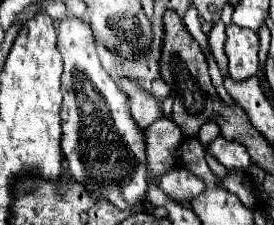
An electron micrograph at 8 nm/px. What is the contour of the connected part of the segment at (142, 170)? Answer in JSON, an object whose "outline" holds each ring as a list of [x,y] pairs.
{"outline":[[[65,17],[59,23],[57,47],[61,47],[63,55],[61,147],[69,165],[75,165],[75,159],[83,161],[89,177],[89,181],[83,181],[83,185],[89,189],[89,193],[97,195],[101,201],[117,205],[117,209],[133,209],[135,205],[143,203],[149,189],[149,179],[153,179],[157,187],[177,203],[187,203],[201,195],[205,191],[205,183],[185,167],[173,165],[171,171],[159,177],[149,175],[145,135],[131,115],[129,97],[101,67],[91,27],[75,17]]]}

